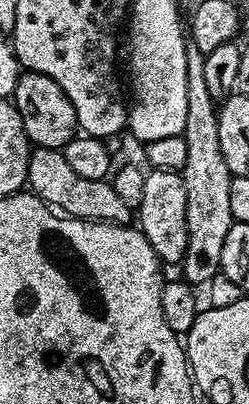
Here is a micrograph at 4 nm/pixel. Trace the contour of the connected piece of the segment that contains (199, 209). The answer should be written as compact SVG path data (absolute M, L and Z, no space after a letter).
M187 48L187 123L184 138L187 143L187 163L180 175L187 191L187 251L181 264L182 278L199 287L207 285L221 270L223 242L233 225L230 188L233 174L223 159L223 147L219 147L218 106L207 91L203 76L205 54L198 49Z

